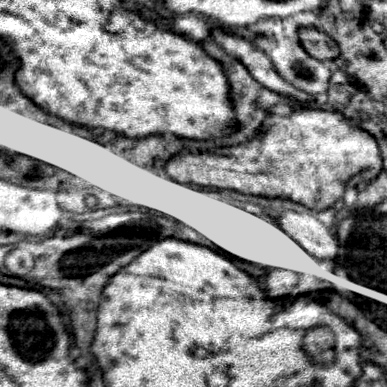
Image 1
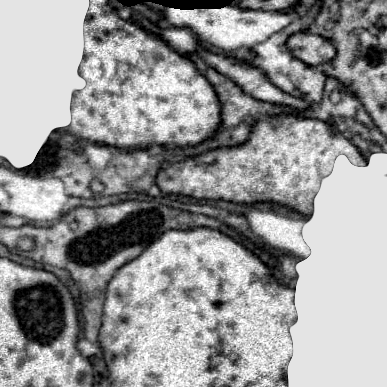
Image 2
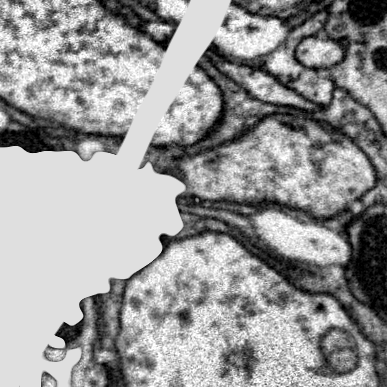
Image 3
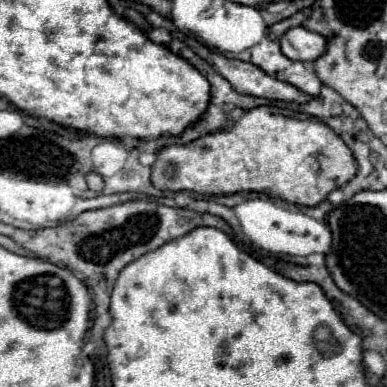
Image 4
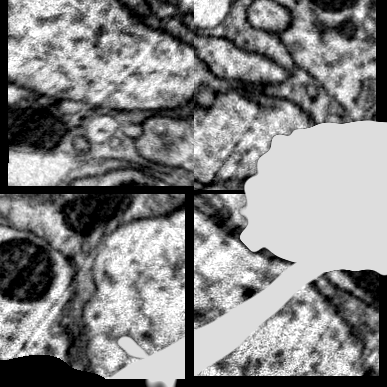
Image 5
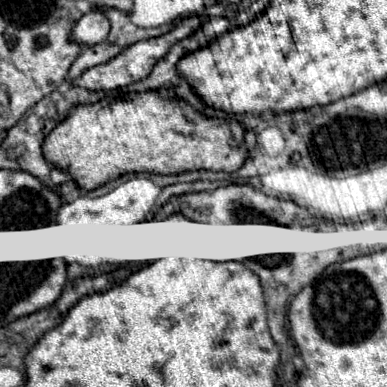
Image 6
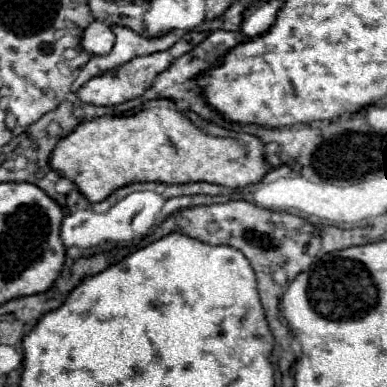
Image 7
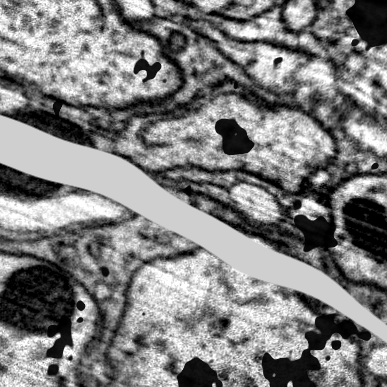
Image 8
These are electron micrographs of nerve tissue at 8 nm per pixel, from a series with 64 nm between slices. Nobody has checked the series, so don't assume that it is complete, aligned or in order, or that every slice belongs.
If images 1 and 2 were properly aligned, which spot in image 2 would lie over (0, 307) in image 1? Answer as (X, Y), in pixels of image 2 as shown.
(7, 291)

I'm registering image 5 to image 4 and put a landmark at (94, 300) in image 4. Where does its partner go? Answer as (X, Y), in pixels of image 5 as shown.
(71, 273)

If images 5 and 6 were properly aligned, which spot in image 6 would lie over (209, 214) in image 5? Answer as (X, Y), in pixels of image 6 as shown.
(162, 215)

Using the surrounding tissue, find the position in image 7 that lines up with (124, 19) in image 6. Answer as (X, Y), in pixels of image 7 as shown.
(126, 35)

